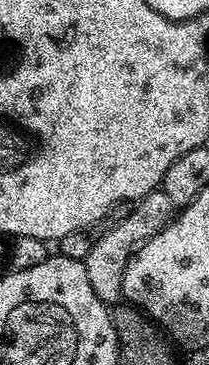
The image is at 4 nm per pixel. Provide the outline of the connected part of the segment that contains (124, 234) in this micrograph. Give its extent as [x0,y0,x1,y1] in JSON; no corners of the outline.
[84,188,176,304]

